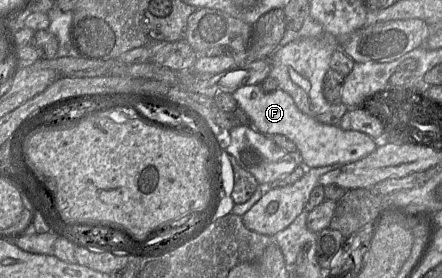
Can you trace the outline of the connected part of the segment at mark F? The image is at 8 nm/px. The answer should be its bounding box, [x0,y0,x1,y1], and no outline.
[232,84,377,167]

